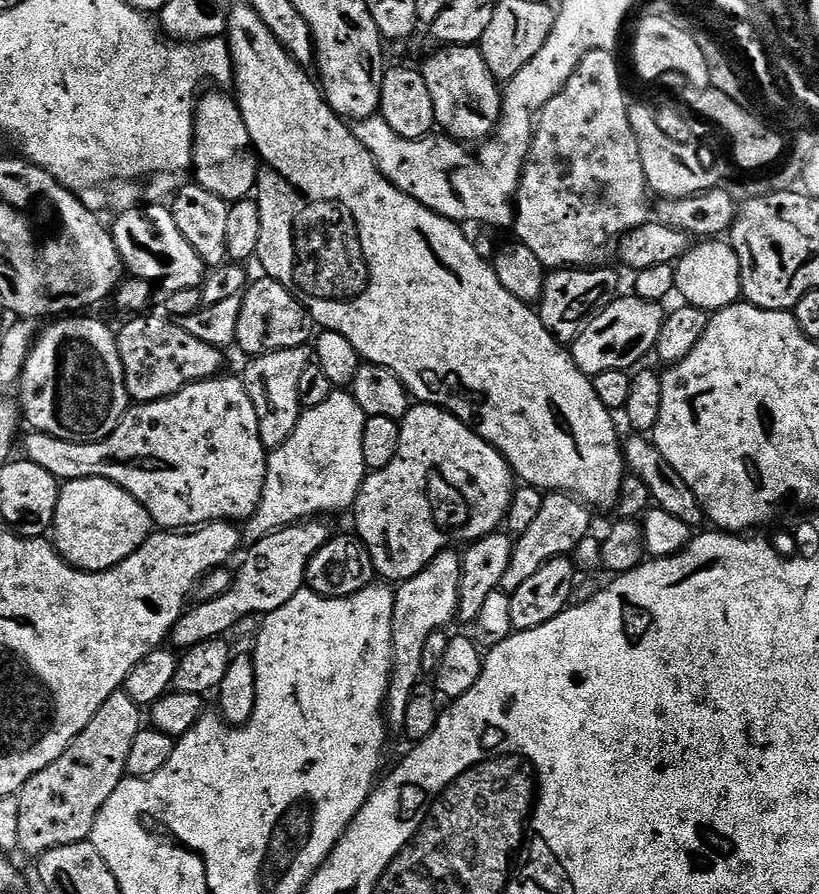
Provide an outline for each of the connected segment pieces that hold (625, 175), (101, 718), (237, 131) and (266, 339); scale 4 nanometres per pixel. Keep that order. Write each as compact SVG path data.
M594 50L578 62L578 70L570 74L570 82L562 88L546 104L540 112L536 122L536 133L532 136L532 145L528 151L528 158L524 162L524 173L520 179L520 191L516 194L516 222L514 225L515 239L521 244L530 246L534 250L534 255L538 257L538 262L544 264L545 269L555 270L557 268L570 268L573 270L583 269L585 266L596 266L601 263L604 251L608 247L615 245L628 232L635 228L649 223L650 204L648 208L648 196L650 189L646 182L646 174L642 170L642 154L638 154L638 142L634 138L634 130L630 130L630 118L628 117L629 97L624 97L624 84L620 81L620 64L616 61L615 51Z
M118 691L110 694L102 706L98 706L98 714L90 718L86 730L66 746L66 750L46 770L38 770L38 774L31 776L20 787L18 799L18 842L19 851L25 852L31 858L38 858L46 850L54 850L54 846L70 846L70 842L82 842L91 837L94 830L94 822L98 818L98 810L118 790L118 786L126 778L126 758L130 755L130 749L134 738L138 738L142 721L140 721L141 705L130 698L130 694Z
M208 91L197 99L192 121L191 171L195 183L229 202L249 199L258 179L258 157L252 146L250 130L246 130L246 122L235 99L229 93L228 96L224 93L227 91Z
M253 279L242 293L235 347L241 348L248 358L265 356L267 352L305 347L314 336L314 325L308 311L297 302L294 294L290 294L290 290L286 290L286 286L276 280L259 279Z

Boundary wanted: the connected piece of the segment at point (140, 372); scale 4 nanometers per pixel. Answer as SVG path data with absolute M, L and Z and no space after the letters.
M160 314L132 316L125 320L128 321L118 328L116 345L122 358L124 385L136 404L164 400L167 396L178 394L188 384L211 380L225 371L225 353L192 337L177 322Z

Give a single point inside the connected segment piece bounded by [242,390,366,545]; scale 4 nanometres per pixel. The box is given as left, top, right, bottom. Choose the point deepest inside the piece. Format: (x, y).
(320, 468)

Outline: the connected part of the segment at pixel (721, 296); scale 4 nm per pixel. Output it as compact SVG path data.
M704 238L693 243L688 252L676 261L676 292L685 304L709 314L720 312L737 303L742 296L742 270L738 254L724 238Z

